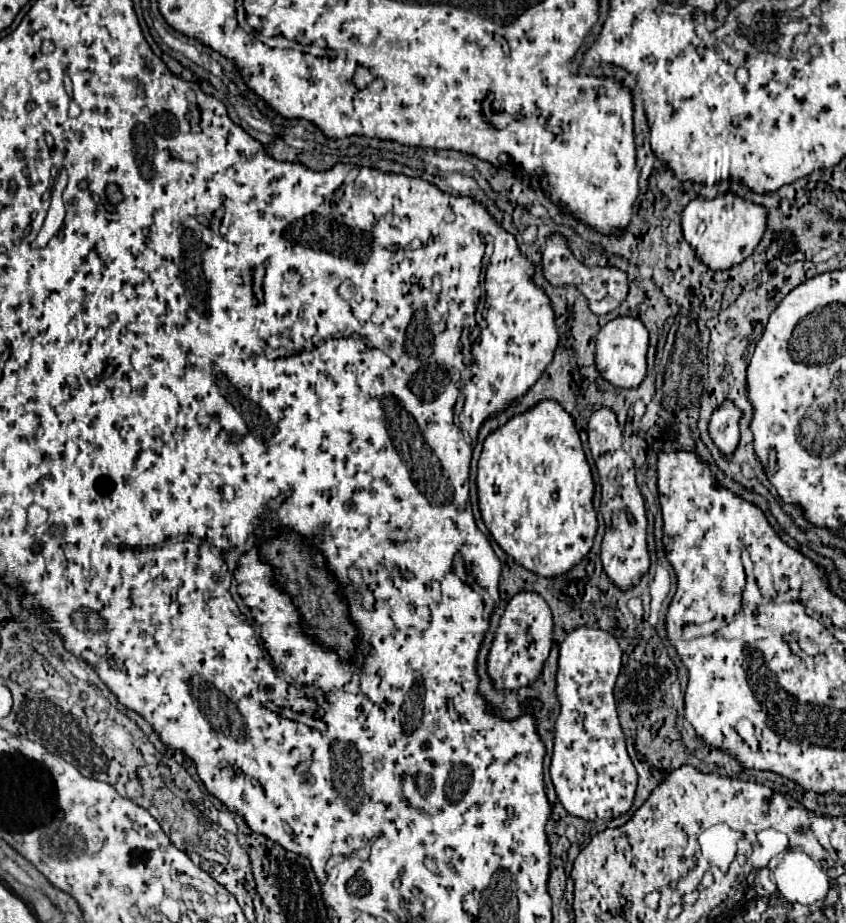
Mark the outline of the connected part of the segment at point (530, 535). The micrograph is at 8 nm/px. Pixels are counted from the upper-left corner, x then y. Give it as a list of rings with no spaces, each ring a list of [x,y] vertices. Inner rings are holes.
[[[540,402],[538,406],[508,420],[502,428],[492,432],[484,442],[476,482],[480,512],[486,528],[498,546],[526,570],[544,578],[562,576],[590,552],[598,530],[598,520],[592,506],[592,472],[574,428],[574,420],[556,402]],[[554,490],[558,490],[558,500],[552,500]]]

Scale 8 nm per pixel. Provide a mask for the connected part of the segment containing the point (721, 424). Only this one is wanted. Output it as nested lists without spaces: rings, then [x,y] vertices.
[[[724,402],[710,418],[710,438],[720,448],[720,454],[724,458],[730,458],[738,446],[740,430],[738,430],[740,410],[732,406],[732,402]]]

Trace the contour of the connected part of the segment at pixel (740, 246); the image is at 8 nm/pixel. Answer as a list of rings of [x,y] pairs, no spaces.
[[[724,194],[714,200],[692,200],[682,212],[682,232],[696,256],[708,270],[730,270],[748,258],[760,242],[766,226],[766,210],[738,196]]]

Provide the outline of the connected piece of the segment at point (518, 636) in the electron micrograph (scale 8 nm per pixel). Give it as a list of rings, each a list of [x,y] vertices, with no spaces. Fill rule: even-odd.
[[[516,594],[498,624],[496,638],[492,642],[490,654],[488,654],[488,676],[496,690],[518,690],[532,686],[548,658],[552,646],[552,612],[546,604],[546,600],[538,594]],[[532,640],[532,642],[530,642]]]

